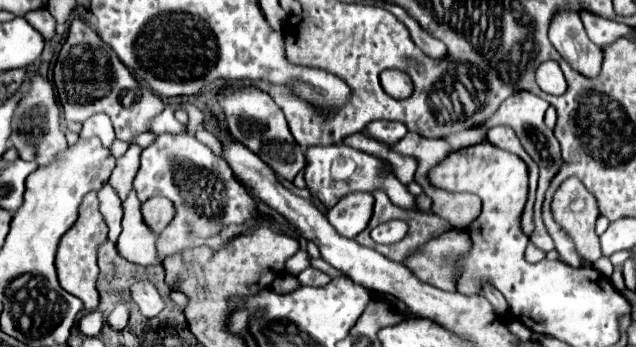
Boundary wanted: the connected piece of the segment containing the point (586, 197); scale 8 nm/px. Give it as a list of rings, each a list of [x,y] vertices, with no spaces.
[[[568,178],[556,190],[550,208],[552,208],[552,216],[554,216],[556,224],[572,238],[578,256],[586,264],[594,264],[600,258],[600,244],[598,244],[598,236],[594,232],[594,224],[596,224],[596,218],[598,218],[598,208],[596,208],[594,196],[584,188],[584,184],[578,178]]]

